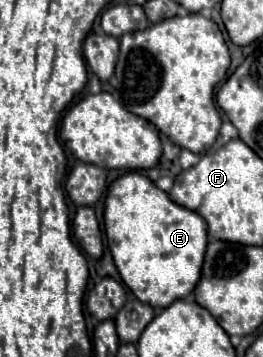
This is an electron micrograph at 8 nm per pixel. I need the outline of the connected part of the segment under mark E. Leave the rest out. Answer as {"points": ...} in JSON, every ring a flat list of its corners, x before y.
{"points":[[130,171,110,185,104,201,104,227,118,273,142,303,164,309,194,291,208,245,206,221,176,205,146,175]]}

